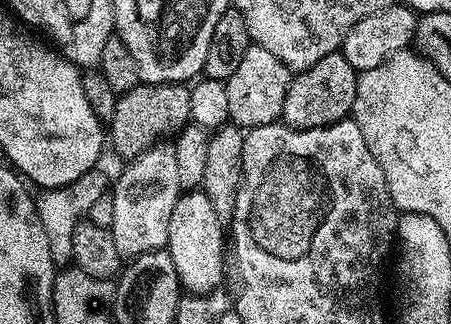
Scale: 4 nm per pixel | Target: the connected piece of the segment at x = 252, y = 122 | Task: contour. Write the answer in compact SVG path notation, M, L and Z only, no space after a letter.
M251 43L244 51L244 59L240 59L236 71L232 71L225 81L230 121L243 131L275 124L281 118L284 95L288 93L291 76L291 69L276 59L272 51L264 51L264 47Z

